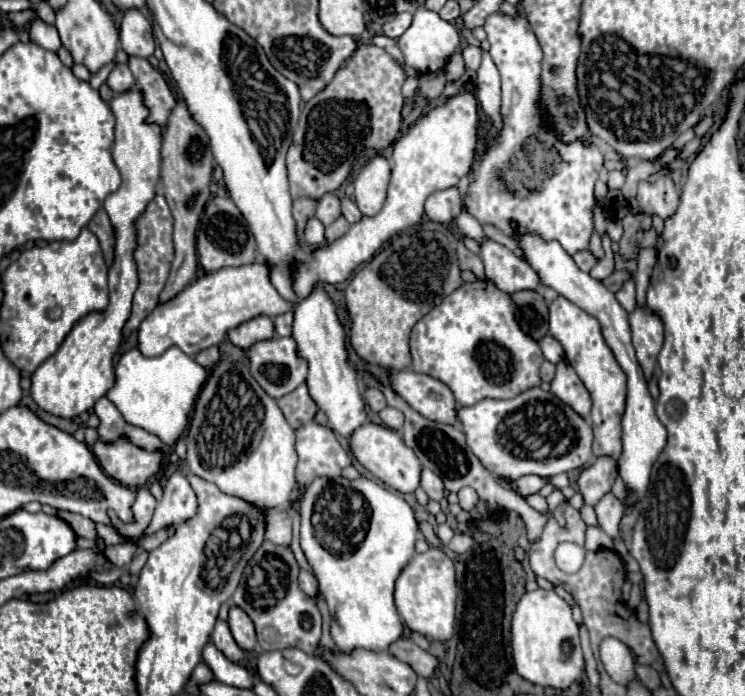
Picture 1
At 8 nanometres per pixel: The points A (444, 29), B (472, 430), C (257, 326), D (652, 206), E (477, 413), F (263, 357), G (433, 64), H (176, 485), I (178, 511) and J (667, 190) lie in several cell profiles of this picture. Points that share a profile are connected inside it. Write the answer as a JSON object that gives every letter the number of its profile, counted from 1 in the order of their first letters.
{"A":1,"B":2,"C":3,"D":4,"E":2,"F":5,"G":1,"H":6,"I":6,"J":4}

